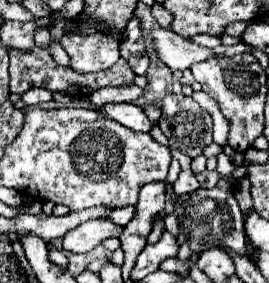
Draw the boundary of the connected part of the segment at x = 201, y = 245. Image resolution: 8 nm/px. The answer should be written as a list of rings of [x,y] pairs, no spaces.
[[[220,177],[214,189],[198,189],[190,195],[182,195],[178,199],[176,213],[180,219],[180,233],[188,237],[188,245],[192,251],[206,251],[206,249],[224,245],[240,255],[246,255],[244,219],[226,177]]]

